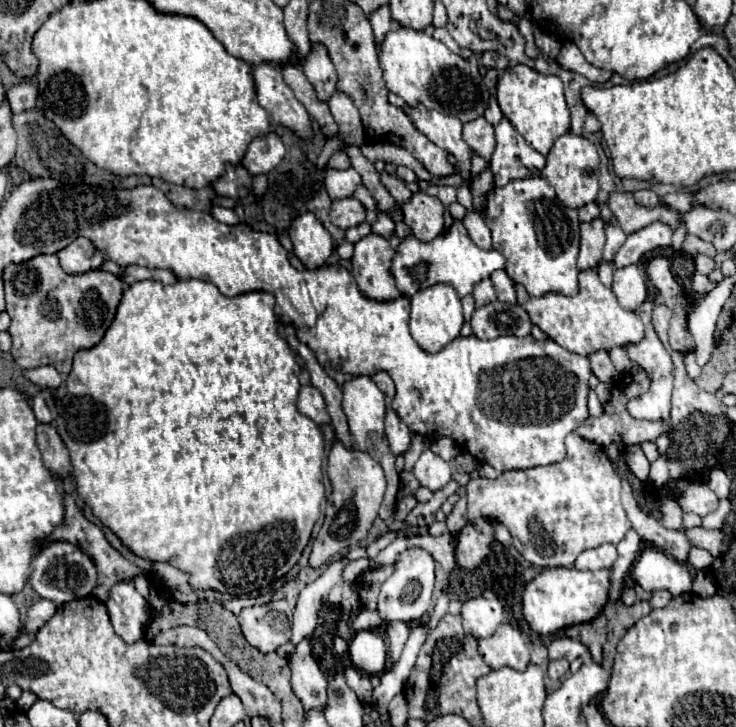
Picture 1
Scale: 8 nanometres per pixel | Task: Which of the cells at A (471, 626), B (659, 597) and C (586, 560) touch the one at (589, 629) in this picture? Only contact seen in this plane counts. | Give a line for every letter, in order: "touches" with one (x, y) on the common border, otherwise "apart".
A: apart
B: apart
C: apart

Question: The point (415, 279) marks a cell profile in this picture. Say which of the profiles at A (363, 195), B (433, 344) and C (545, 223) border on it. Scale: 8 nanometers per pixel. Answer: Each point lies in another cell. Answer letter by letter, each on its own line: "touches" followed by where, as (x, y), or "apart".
A: apart
B: touches (435, 286)
C: touches (503, 256)

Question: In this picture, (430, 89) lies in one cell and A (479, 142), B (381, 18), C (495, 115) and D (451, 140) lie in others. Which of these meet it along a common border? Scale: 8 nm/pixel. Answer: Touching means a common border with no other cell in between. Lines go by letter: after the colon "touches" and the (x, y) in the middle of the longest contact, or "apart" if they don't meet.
A: touches (473, 119)
B: touches (383, 38)
C: touches (486, 104)
D: touches (435, 110)

